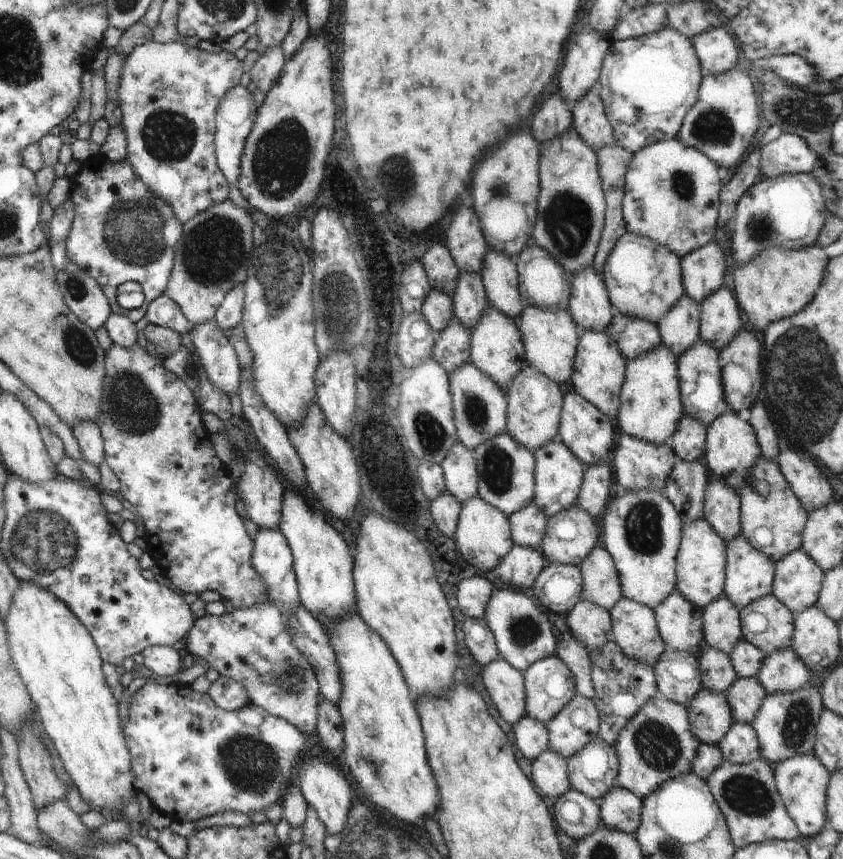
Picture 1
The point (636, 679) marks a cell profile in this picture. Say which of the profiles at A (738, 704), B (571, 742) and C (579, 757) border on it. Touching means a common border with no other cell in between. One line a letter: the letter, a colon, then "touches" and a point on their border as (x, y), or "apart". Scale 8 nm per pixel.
A: apart
B: touches (597, 716)
C: touches (604, 741)

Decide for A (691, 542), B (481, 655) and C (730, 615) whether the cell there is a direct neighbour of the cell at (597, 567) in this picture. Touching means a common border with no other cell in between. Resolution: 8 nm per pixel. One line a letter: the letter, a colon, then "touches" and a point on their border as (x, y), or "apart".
A: apart
B: apart
C: apart

